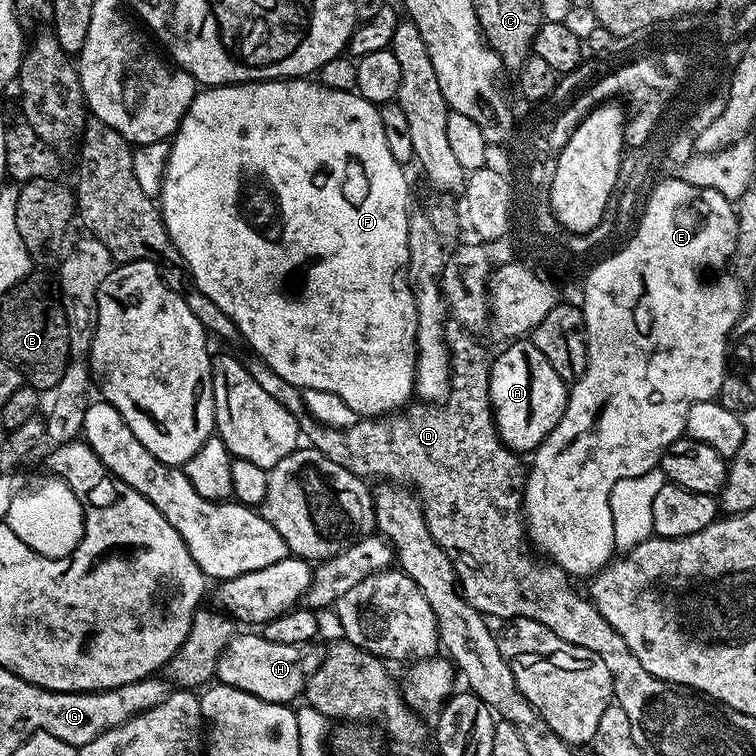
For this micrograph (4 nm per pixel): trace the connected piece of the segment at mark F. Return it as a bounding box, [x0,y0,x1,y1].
[158,78,418,418]

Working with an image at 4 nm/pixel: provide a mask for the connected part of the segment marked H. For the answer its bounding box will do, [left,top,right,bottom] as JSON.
[215,630,325,705]

